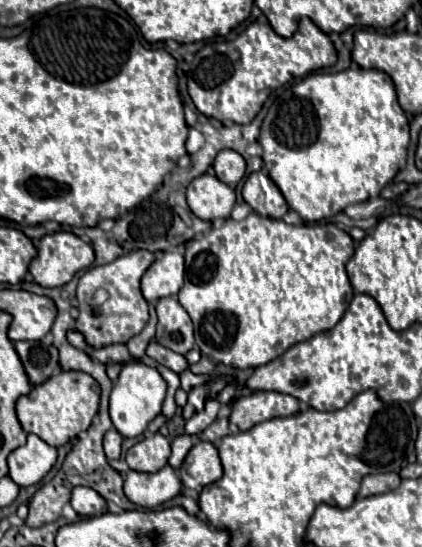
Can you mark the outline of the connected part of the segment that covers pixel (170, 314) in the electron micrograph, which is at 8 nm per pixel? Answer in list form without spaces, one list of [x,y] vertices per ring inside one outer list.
[[[174,297],[158,299],[158,331],[156,341],[180,355],[188,353],[194,347],[194,331],[192,321],[184,307]]]

